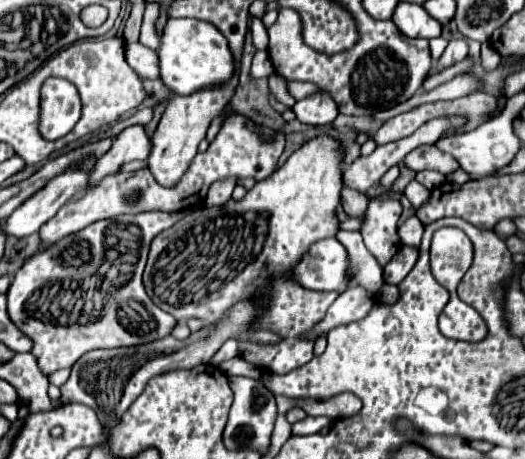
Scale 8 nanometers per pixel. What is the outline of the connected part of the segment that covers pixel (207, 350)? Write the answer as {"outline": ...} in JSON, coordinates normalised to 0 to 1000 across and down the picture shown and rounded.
{"outline":[[[463,658],[463,662],[451,662],[440,671],[440,680],[432,684],[432,697],[406,706],[406,710],[390,710],[387,719],[364,728],[356,741],[333,741],[330,732],[314,732],[307,741],[295,741],[295,745],[272,749],[272,754],[257,754],[257,758],[166,767],[139,797],[131,828],[120,837],[124,841],[120,867],[124,867],[124,876],[154,876],[154,880],[166,880],[170,889],[177,889],[181,902],[189,906],[189,919],[200,932],[200,941],[208,941],[211,932],[219,932],[227,924],[234,898],[242,898],[242,889],[261,871],[261,863],[272,854],[272,845],[280,841],[280,832],[291,819],[314,815],[326,806],[371,802],[379,793],[394,793],[413,771],[413,758],[421,758],[421,749],[432,736],[448,736],[448,732],[459,732],[470,723],[486,684],[490,684],[490,671],[482,662]]]}

